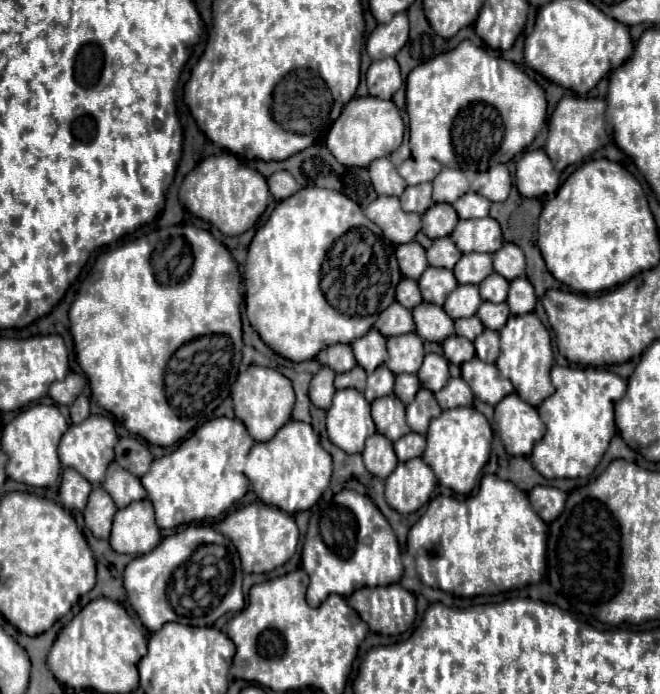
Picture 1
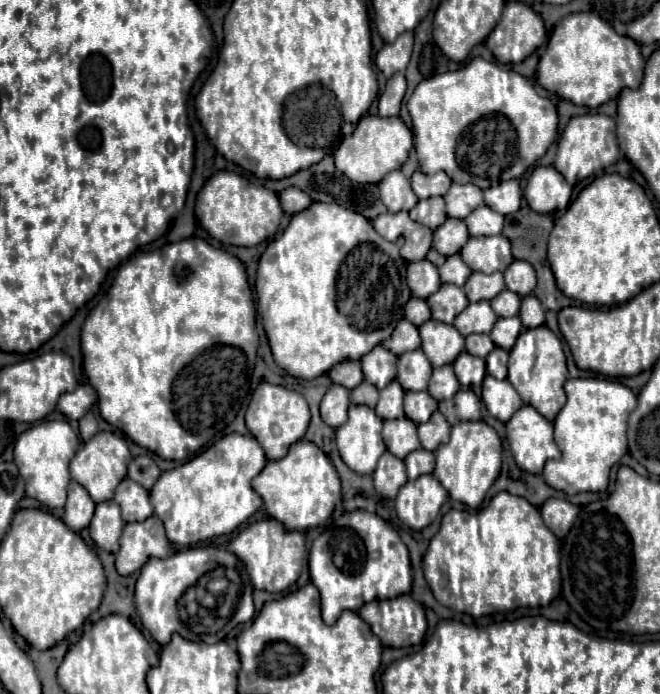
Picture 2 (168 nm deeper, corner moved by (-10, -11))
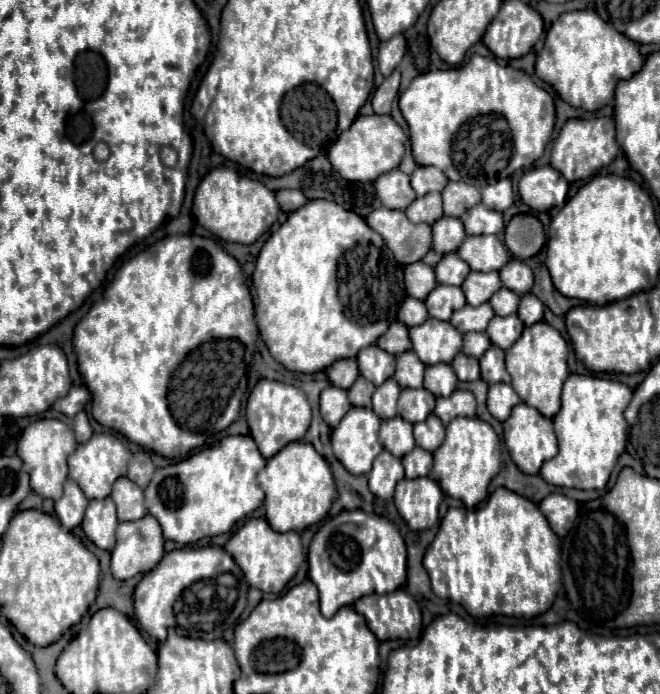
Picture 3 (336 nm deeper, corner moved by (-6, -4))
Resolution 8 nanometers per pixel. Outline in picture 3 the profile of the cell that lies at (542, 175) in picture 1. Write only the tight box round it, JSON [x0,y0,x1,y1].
[519,168,569,210]

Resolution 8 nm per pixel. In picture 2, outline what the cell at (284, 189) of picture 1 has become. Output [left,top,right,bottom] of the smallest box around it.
[279,187,311,215]

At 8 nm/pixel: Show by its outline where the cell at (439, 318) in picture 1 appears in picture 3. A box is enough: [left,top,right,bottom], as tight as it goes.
[409,318,463,364]

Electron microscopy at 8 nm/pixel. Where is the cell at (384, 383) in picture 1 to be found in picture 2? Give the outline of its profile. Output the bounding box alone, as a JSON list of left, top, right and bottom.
[375,381,405,419]

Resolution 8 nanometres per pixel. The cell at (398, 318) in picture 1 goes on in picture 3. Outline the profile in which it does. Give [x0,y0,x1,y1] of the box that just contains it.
[377,322,411,356]

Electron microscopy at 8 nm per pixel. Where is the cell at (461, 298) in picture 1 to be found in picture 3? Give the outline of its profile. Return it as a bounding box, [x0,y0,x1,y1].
[451,302,495,332]

